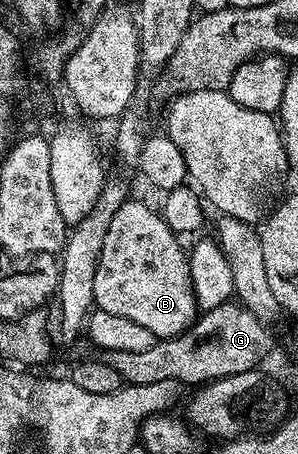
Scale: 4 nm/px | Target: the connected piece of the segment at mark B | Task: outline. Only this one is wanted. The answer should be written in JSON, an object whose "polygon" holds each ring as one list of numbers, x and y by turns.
{"polygon":[[135,198,126,200,112,217,112,224,104,234,102,249,94,278,94,303,108,314,132,318,140,326,152,330,155,338,178,336,194,323,200,309,190,281,190,262,187,253,178,245,179,237,170,229,163,217]]}

